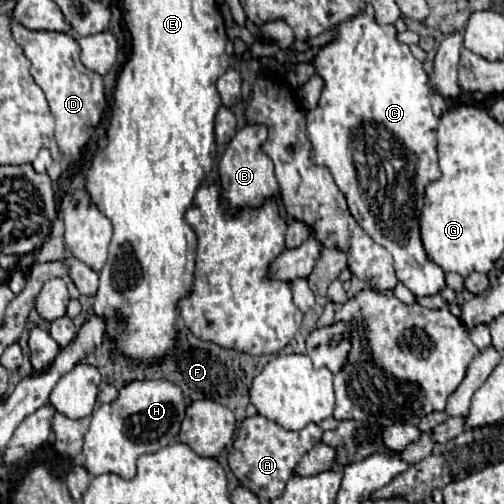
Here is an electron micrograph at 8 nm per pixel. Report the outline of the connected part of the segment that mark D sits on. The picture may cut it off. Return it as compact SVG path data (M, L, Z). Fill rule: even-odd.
M10 17L10 31L32 63L30 73L48 99L50 111L56 119L56 141L62 153L76 161L82 155L94 127L100 123L106 109L102 77L98 73L92 73L90 69L84 69L84 65L80 63L80 45L74 35L56 31L32 31L18 23L14 17Z

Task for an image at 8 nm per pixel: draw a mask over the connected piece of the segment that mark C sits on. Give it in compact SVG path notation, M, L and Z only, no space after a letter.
M366 5L360 13L334 27L334 39L324 45L312 59L316 75L322 77L324 89L318 107L308 113L306 135L312 145L310 159L316 165L328 167L336 185L348 199L348 207L362 229L394 257L398 281L414 295L436 295L444 285L444 271L428 257L420 241L420 213L424 207L424 189L436 173L436 127L438 117L430 107L430 85L422 63L410 53L408 45L400 43L394 25L380 25L374 19L374 9Z

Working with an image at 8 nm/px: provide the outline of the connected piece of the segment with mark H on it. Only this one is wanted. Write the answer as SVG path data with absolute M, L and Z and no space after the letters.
M144 379L124 385L118 389L118 397L112 403L102 405L92 415L92 423L84 437L84 467L92 475L116 473L124 479L132 479L140 455L154 453L176 441L184 413L186 397L182 389L168 379Z

